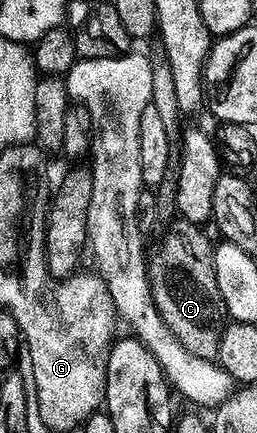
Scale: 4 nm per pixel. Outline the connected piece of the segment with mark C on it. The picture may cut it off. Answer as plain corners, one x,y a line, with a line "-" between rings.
175,220
175,223
163,234
163,239
155,246
155,251
147,254
147,279
151,285
151,295
159,314
165,320
167,327
177,336
177,340
189,352
202,358
218,359
219,333
223,331
227,309
221,300
221,288
217,288
217,272
213,268
215,246
205,240
198,225
193,222

